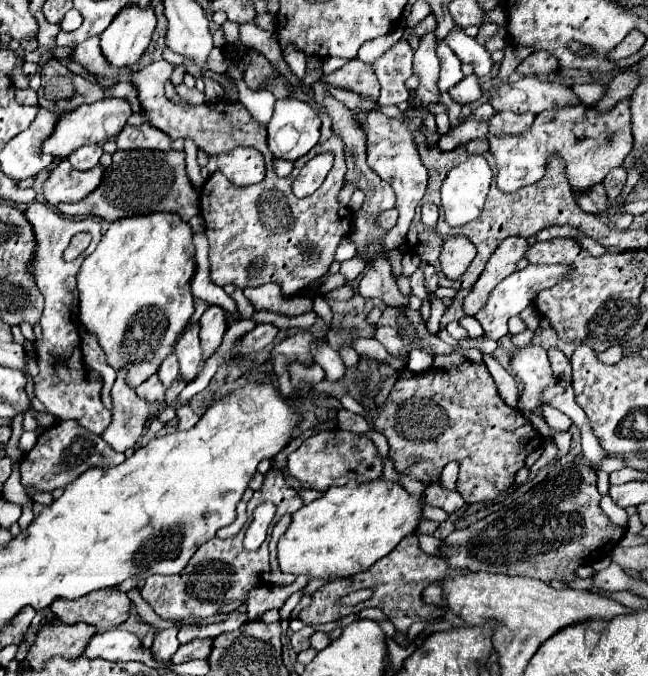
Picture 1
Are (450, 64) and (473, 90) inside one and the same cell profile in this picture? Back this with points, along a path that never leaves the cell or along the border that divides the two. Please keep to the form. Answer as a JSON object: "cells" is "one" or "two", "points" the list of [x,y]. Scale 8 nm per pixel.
{"cells":"two","points":[[448,92],[453,86],[456,86],[464,77]]}

